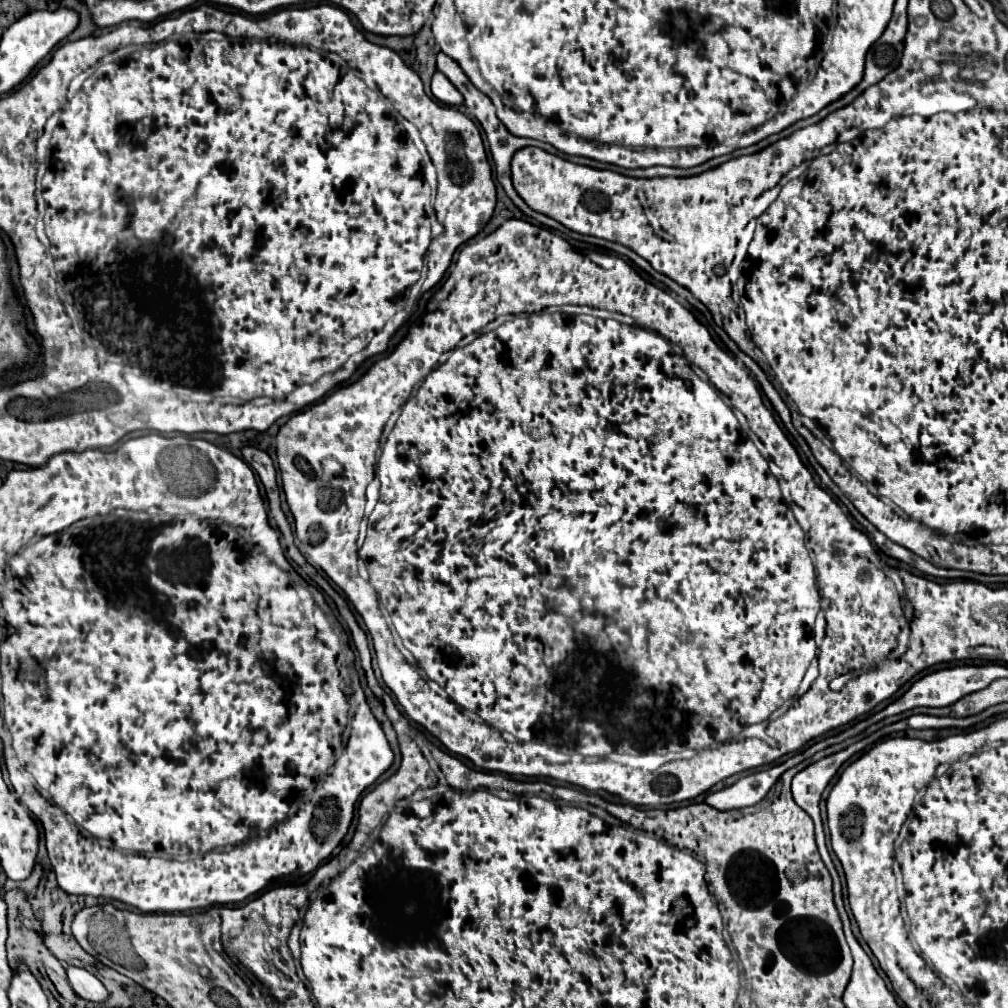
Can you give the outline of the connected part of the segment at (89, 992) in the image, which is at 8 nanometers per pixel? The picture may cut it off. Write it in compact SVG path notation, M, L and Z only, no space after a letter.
M67 966L67 976L69 976L69 982L73 986L73 990L89 1000L89 1002L97 1002L97 1004L103 1004L109 1000L109 992L107 988L103 986L103 982L99 978L95 978L91 972L83 970L83 968L75 968L75 966Z

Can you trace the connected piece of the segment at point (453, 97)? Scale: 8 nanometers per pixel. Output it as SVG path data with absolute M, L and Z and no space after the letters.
M435 72L433 80L431 80L431 92L433 92L433 96L439 102L443 102L447 106L459 106L459 104L463 104L461 92L441 72Z

